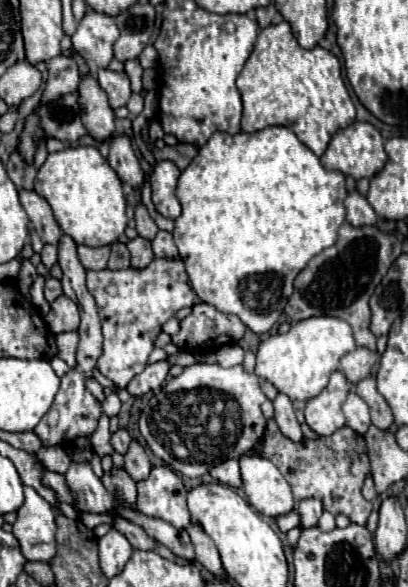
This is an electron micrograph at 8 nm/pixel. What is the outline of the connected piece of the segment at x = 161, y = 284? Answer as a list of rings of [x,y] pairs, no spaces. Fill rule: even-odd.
[[[154,258],[144,270],[90,270],[86,280],[96,300],[104,332],[104,352],[98,358],[98,370],[118,388],[126,388],[128,382],[146,368],[148,354],[154,348],[162,324],[170,320],[176,310],[192,306],[196,294],[188,284],[182,260]]]

